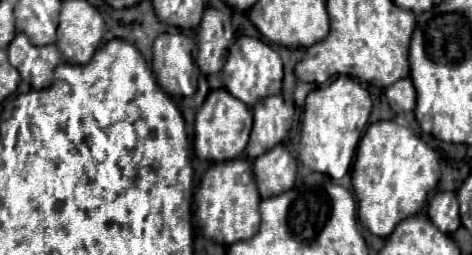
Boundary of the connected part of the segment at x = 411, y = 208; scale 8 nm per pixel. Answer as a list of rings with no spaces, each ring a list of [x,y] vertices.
[[[391,120],[371,124],[359,142],[357,160],[351,172],[353,192],[359,202],[359,222],[375,236],[389,236],[403,218],[413,216],[423,208],[429,192],[437,186],[439,176],[437,154],[415,136],[411,128]]]

